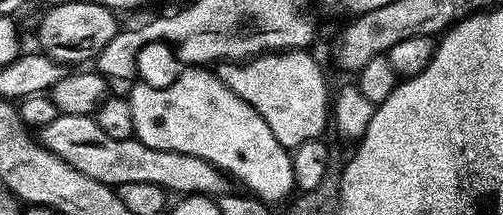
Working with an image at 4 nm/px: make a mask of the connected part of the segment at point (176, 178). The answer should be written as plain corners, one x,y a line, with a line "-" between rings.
61,113
50,123
39,126
38,141
51,153
58,155
58,159
70,163
74,171
82,171
82,175
90,175
90,179
98,179
98,183
106,183
113,187
122,183
154,183
172,195
180,193
176,195
209,198
213,195
223,195
230,189
230,181
226,174
206,159
198,159
176,151
155,149
132,137
110,139
110,135
106,135
106,131
98,127
95,116
92,115

